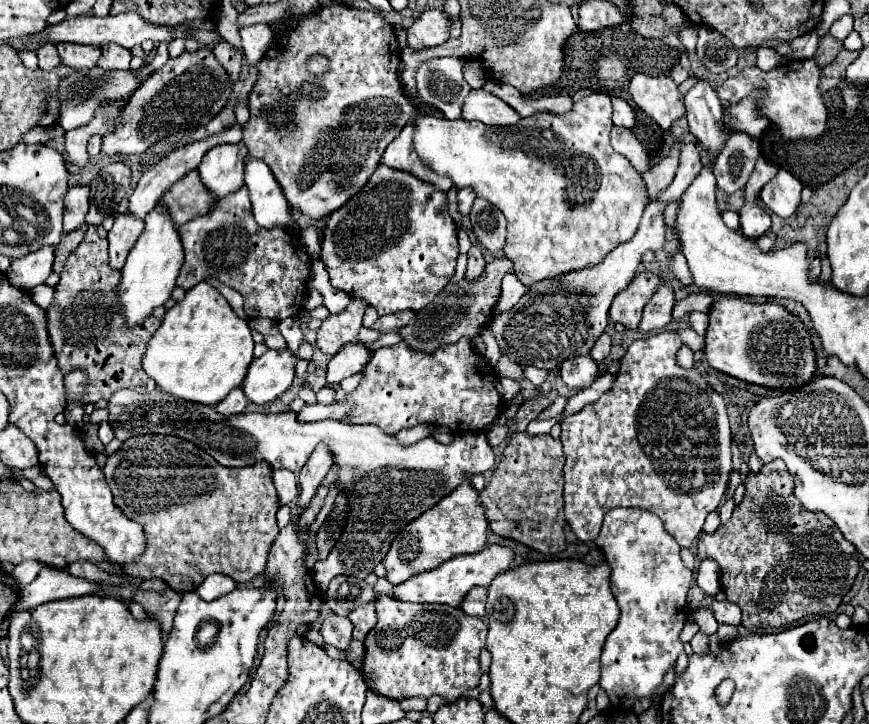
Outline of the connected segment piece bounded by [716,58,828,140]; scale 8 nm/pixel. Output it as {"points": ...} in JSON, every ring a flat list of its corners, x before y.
{"points":[[816,58,808,60,792,60,782,62,770,72,762,72,756,66,746,68,734,78,728,78,716,92,722,104,738,102,744,98,752,88,768,86,768,96,762,102,764,114,780,128,784,140,800,140,800,138,820,138,828,128,828,110,824,106,824,96,820,90,820,76,822,68,818,66]]}

